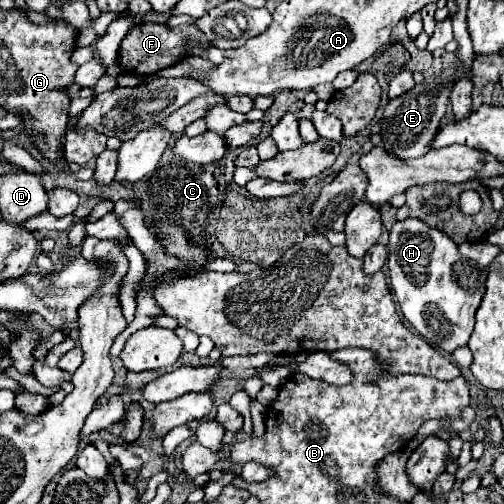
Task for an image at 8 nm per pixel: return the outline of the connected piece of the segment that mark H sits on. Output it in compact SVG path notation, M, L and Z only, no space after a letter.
M408 218L392 226L388 242L388 268L390 268L390 284L404 318L416 328L416 332L428 344L438 346L446 354L452 354L456 348L468 344L470 334L474 330L474 314L486 292L488 268L482 268L474 260L462 256L458 246L444 232L430 228L428 224L416 218Z

